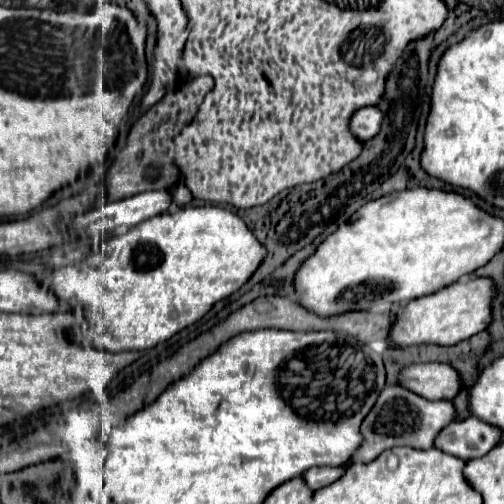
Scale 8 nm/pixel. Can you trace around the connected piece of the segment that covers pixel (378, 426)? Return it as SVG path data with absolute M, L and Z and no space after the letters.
M386 386L372 412L368 412L368 416L362 420L360 424L360 432L362 432L362 444L360 448L354 452L352 460L358 462L370 462L374 460L380 452L394 448L394 446L410 446L410 448L420 448L420 450L428 450L432 448L432 442L436 438L436 434L448 426L448 422L454 420L454 406L446 400L440 402L432 402L426 400L402 386Z

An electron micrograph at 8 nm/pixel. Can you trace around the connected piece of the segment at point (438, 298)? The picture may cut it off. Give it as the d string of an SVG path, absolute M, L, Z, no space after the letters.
M460 278L442 290L410 300L404 306L392 310L394 322L388 330L390 344L398 348L408 348L416 344L438 344L452 346L468 336L486 330L490 324L490 298L494 294L494 284L488 278Z

